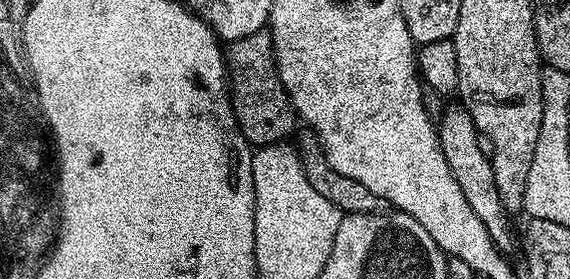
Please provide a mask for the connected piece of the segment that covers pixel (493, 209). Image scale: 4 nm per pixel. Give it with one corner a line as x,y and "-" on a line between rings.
463,107
449,108
445,112
444,118
438,122
438,132
440,135
440,146
442,155
446,155
446,163
450,163
450,171
454,179
458,179
458,187
462,187
462,195
466,195
466,203
470,203
470,208
474,210
474,215
482,219
482,227
490,231
490,239
499,247
500,252
508,255
511,249
518,245
518,237
512,234
512,229
508,226
510,214
504,210
502,199
498,195
498,186
494,183
494,167
489,154
478,147
480,132
476,130
474,119

